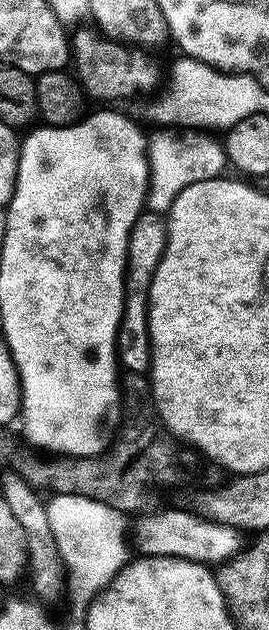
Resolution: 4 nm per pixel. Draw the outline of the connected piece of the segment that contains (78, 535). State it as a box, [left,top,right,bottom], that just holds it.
[46,494,130,605]

